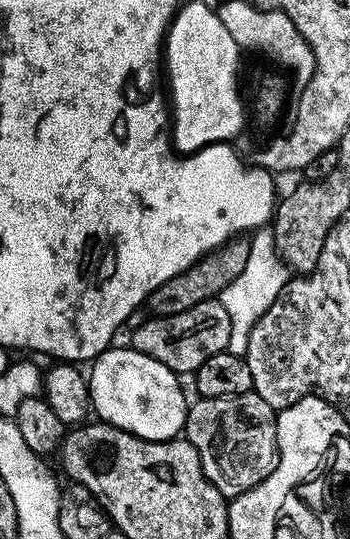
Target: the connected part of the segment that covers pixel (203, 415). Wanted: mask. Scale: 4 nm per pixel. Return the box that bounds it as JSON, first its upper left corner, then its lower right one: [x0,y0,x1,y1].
[185,391,277,499]

